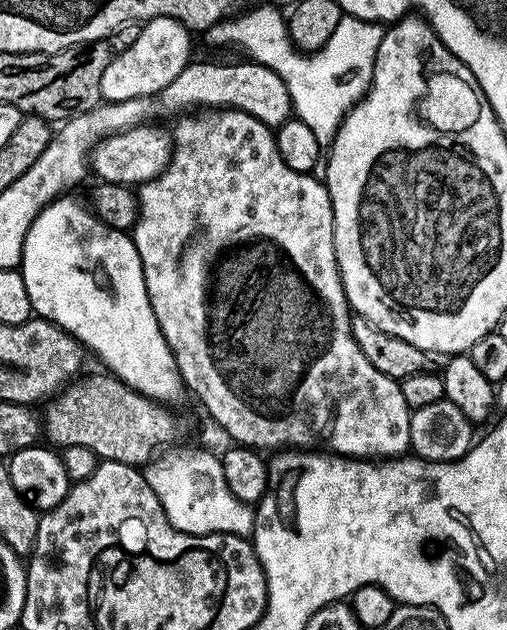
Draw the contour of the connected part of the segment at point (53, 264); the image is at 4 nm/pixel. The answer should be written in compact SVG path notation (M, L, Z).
M68 194L61 195L59 198L53 200L51 204L44 207L38 214L38 218L34 218L34 222L26 234L24 253L20 259L18 270L26 282L26 294L30 294L33 313L37 317L52 321L52 323L57 324L62 330L66 330L78 343L83 344L91 355L93 352L108 367L105 369L111 375L117 376L123 384L130 386L134 391L142 393L143 396L149 396L151 400L159 400L161 402L172 402L168 400L178 399L180 395L185 395L186 392L184 379L180 377L180 371L176 365L174 354L170 350L170 346L158 326L158 318L154 318L154 310L150 306L150 298L148 297L146 282L142 274L142 262L138 258L138 250L134 246L131 235L128 232L119 232L117 228L106 226L96 216L95 211L91 207L83 208L78 201L71 200L70 197L71 195Z

